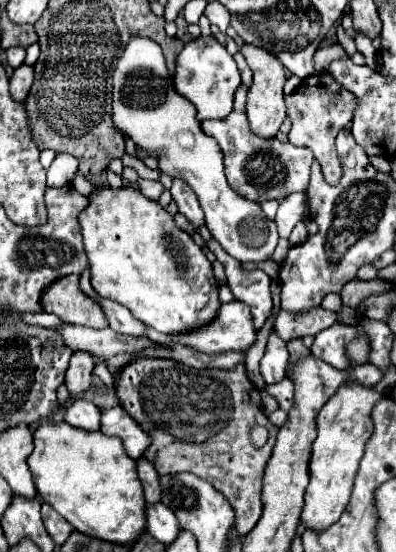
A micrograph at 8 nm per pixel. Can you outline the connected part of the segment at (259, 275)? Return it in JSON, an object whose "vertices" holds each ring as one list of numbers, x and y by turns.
{"vertices":[[217,240,207,242,209,250,217,256,217,260,225,266,227,274,227,286,233,292,233,298,239,302,245,302,251,308,253,314,253,326,261,328,267,320,273,302,271,302,271,290,269,290,269,276,263,270,243,270,241,262,229,256]]}

